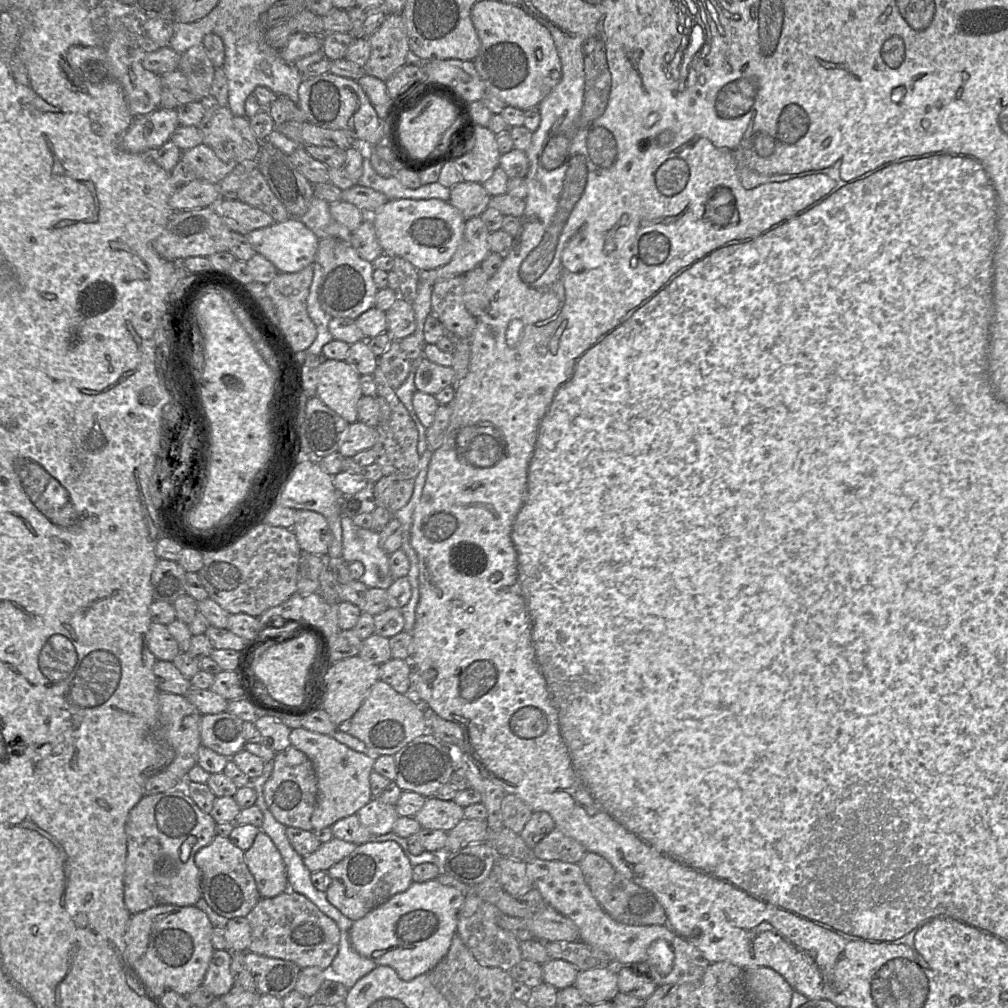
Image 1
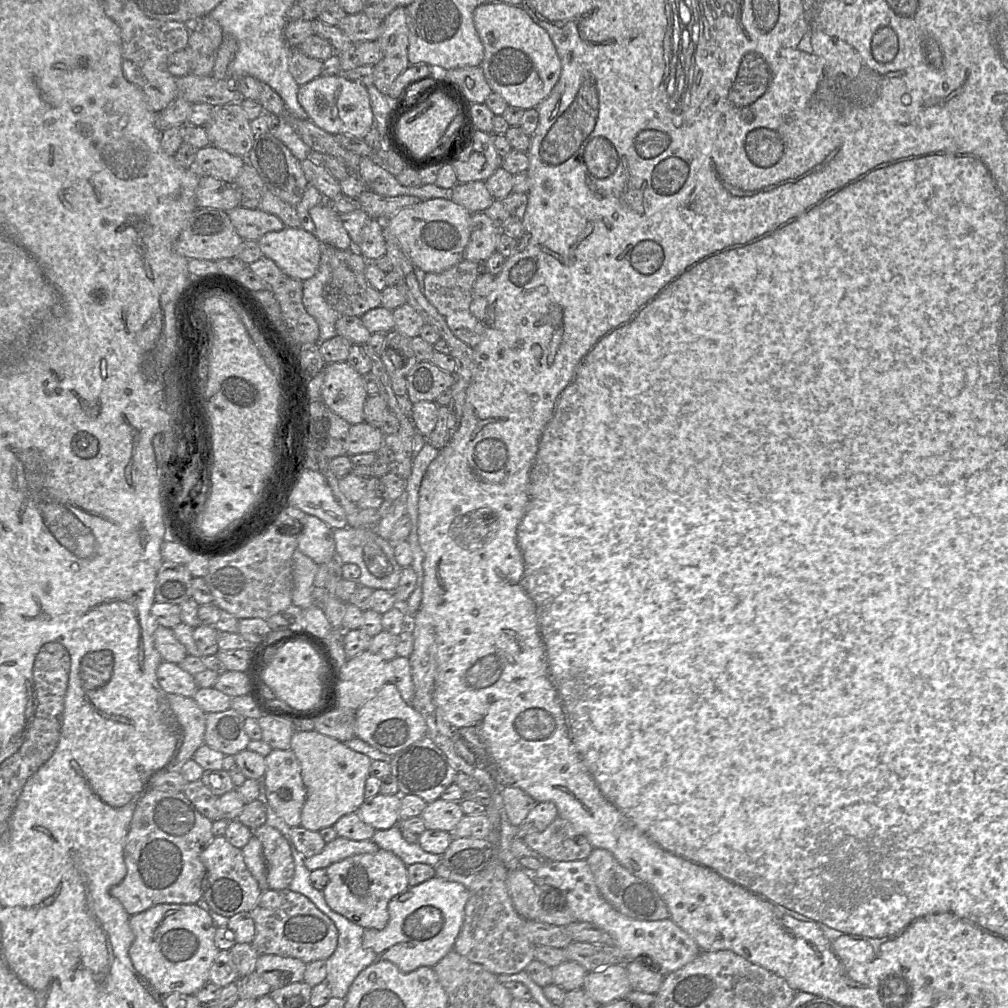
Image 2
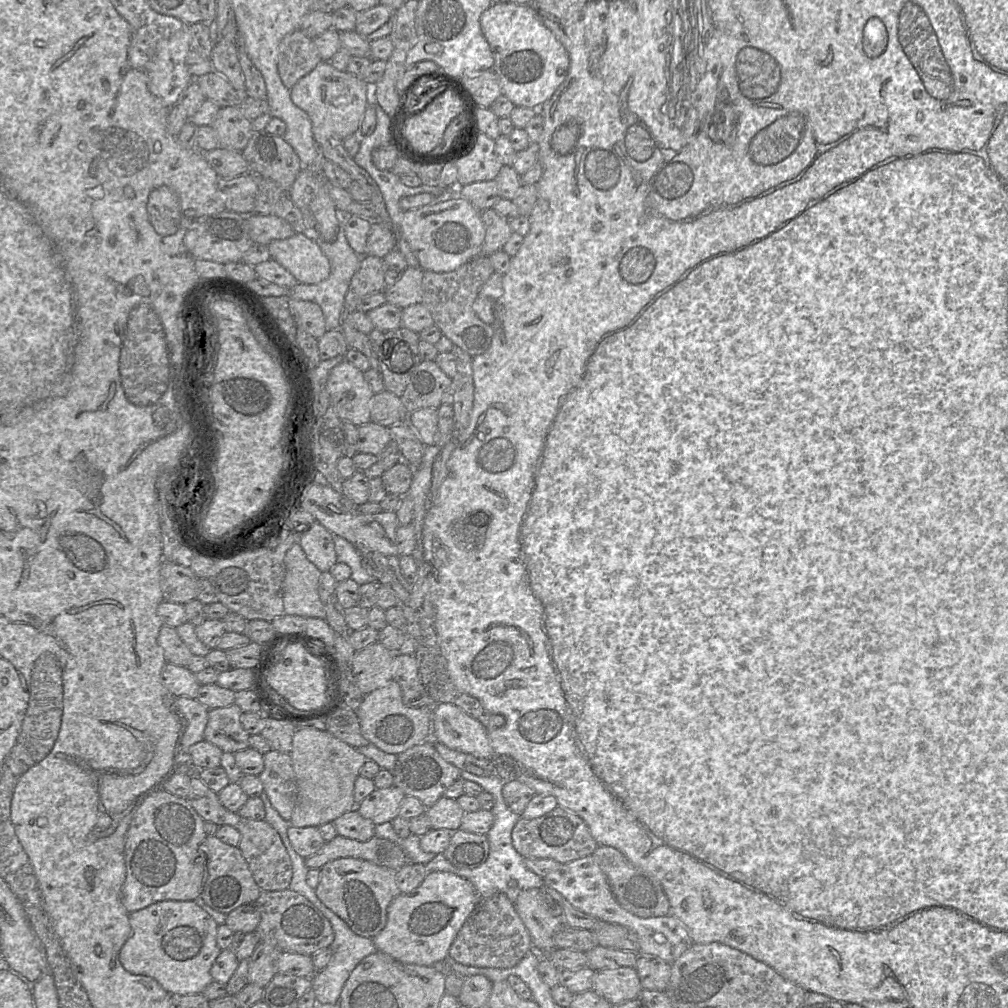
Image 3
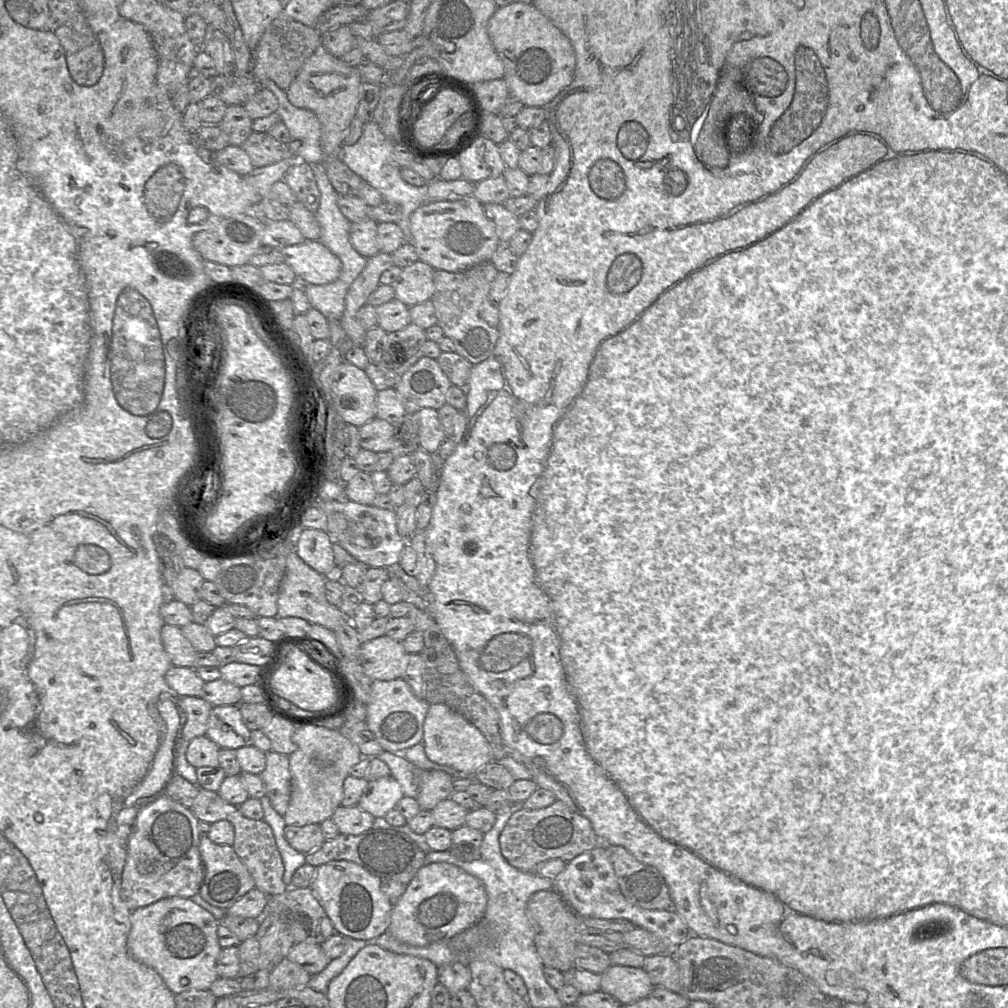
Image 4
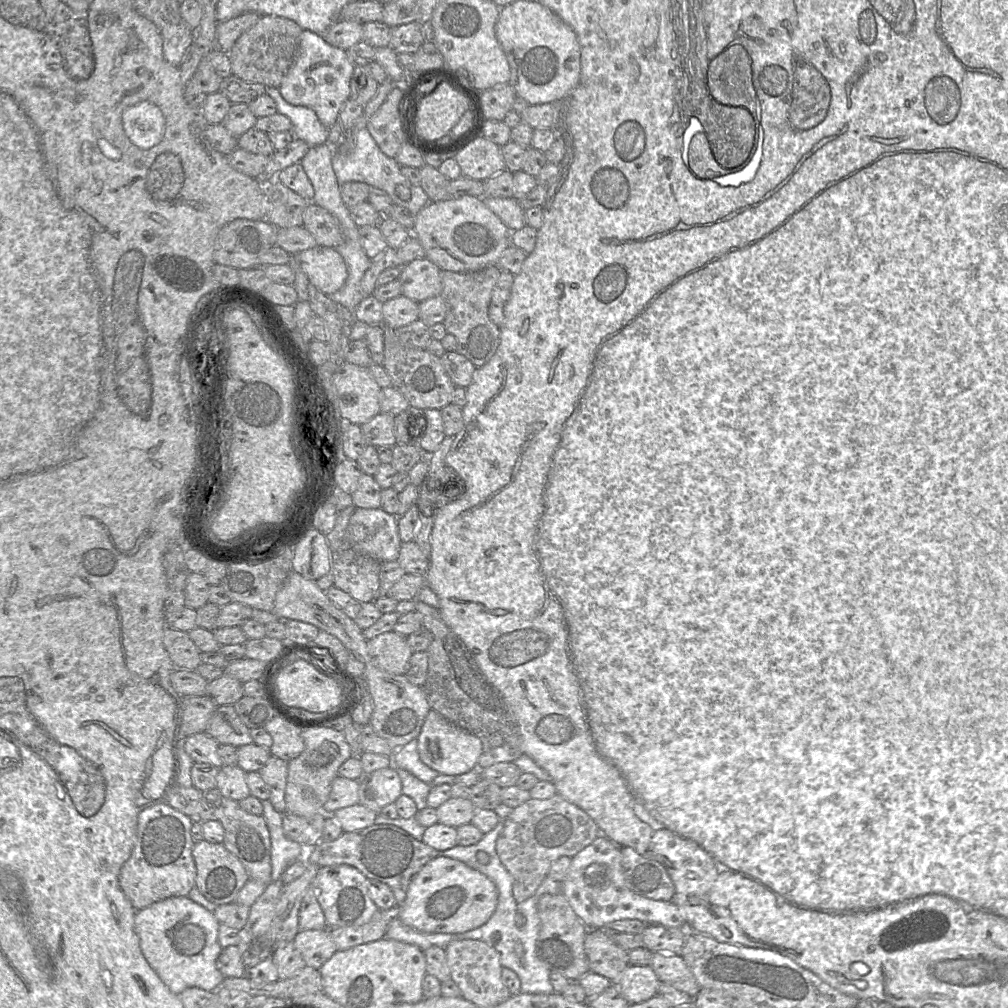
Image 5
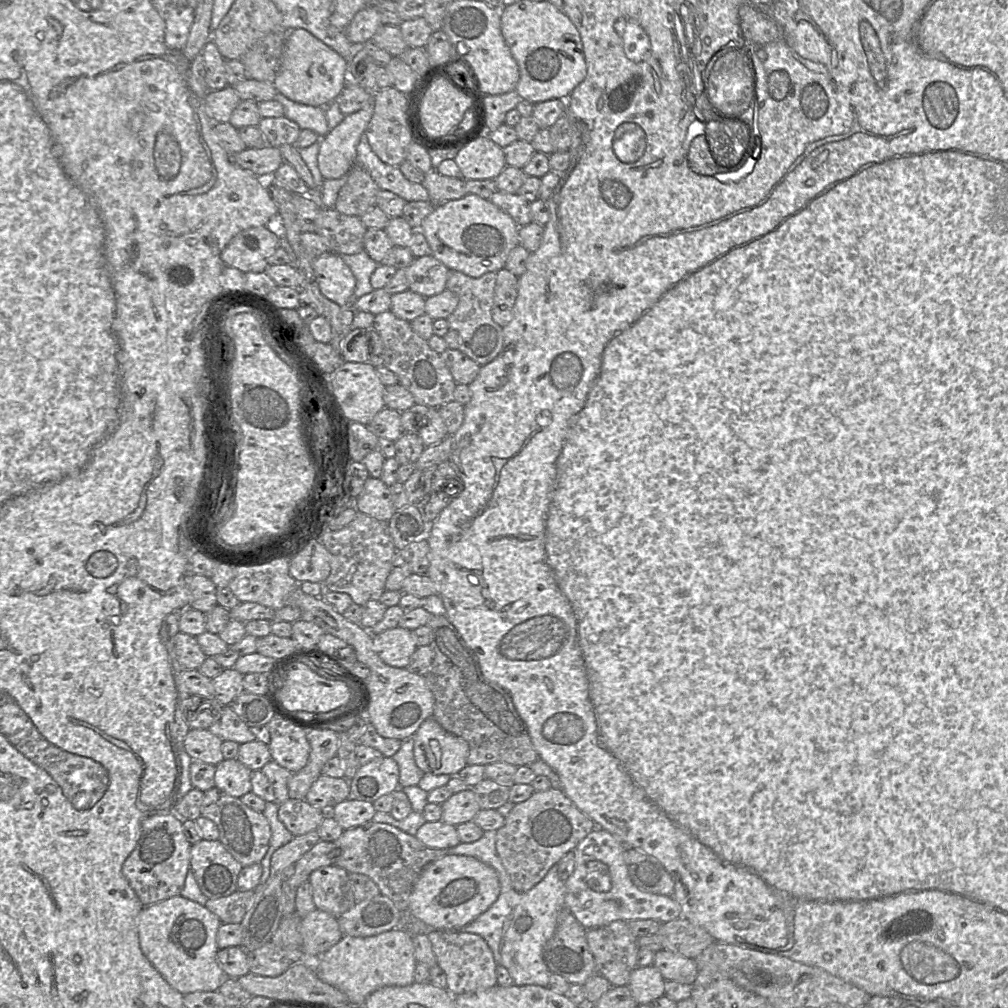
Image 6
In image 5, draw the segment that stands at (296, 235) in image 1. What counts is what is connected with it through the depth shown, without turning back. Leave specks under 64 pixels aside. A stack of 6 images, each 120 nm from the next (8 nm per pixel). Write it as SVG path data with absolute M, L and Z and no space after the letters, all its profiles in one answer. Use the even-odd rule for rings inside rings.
M316 246L297 255L309 282L325 295L332 295L344 286L348 271L335 248Z

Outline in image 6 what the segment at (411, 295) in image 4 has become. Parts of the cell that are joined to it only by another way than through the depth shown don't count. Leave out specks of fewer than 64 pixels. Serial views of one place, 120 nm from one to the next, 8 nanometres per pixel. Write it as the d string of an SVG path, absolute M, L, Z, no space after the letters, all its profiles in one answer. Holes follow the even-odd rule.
M433 255L417 257L405 268L409 290L425 298L446 289L448 272L449 269Z

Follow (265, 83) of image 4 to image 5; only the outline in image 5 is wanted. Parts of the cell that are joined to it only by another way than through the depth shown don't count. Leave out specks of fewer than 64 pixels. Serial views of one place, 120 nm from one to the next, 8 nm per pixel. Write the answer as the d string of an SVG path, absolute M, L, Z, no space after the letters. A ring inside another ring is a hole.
M266 87L266 93L275 101L277 112L289 118L294 137L303 140L309 147L321 144L337 147L344 139L344 129L340 123L340 116L330 128L326 128L315 111L288 103L278 88Z

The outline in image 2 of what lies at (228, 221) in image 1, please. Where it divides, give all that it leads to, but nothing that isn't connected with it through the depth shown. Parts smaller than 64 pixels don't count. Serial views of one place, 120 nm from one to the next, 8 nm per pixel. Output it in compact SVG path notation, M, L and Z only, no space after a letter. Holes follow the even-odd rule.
M237 206L225 212L243 240L258 241L266 233L281 231L286 227L277 216L260 209Z

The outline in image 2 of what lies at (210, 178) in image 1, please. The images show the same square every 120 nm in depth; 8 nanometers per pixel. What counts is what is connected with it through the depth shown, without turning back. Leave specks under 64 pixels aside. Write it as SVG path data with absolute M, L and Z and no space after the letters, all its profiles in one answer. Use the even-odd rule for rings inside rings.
M210 144L197 150L194 168L202 174L233 183L245 162L245 158Z

